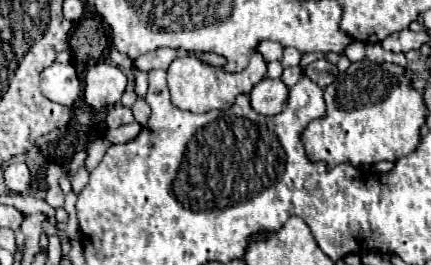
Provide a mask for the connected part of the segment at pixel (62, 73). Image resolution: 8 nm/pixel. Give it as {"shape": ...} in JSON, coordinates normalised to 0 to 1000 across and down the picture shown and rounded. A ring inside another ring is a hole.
{"shape":[[[125,234],[93,279],[93,332],[111,377],[167,400],[186,355],[186,302],[167,242]]]}

